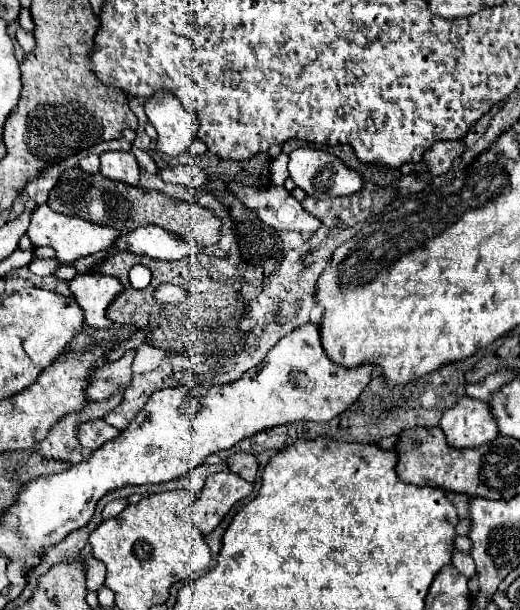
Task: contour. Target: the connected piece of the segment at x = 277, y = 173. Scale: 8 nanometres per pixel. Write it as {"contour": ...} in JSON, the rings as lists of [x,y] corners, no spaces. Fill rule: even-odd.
{"contour":[[[283,152],[277,158],[273,158],[273,162],[271,162],[271,180],[273,180],[273,184],[285,184],[285,180],[289,178],[287,162],[289,162],[289,156],[283,154]]]}

